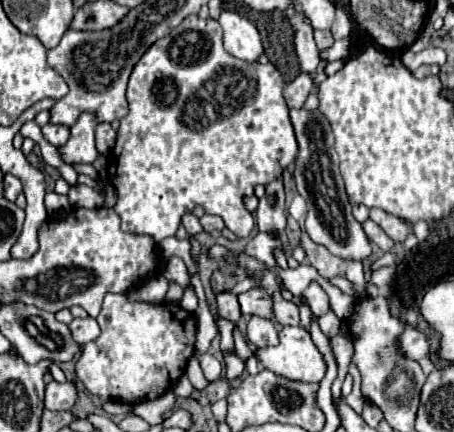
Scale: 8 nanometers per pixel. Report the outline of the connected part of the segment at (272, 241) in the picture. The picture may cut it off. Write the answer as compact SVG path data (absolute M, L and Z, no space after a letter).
M258 233L254 239L250 239L250 243L246 245L246 253L258 261L264 261L270 269L276 267L276 259L274 259L274 249L278 249L282 245L282 239L272 235L272 233Z

